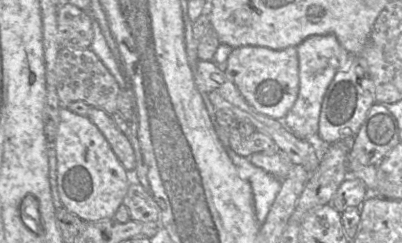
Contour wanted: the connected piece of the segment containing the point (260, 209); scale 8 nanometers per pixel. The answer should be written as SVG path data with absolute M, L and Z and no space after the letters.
M228 151L239 176L247 180L253 192L257 221L262 224L281 188L281 180L267 171L254 166L247 157Z

